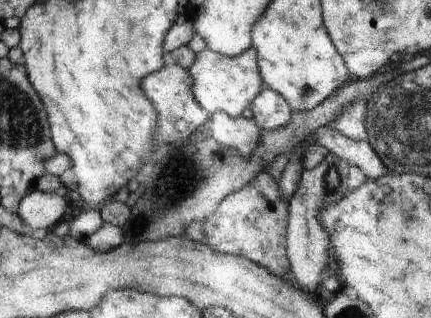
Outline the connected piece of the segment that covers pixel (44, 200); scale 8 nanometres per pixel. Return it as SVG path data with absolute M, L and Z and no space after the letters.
M30 191L18 206L17 215L25 221L29 229L50 229L52 225L60 223L64 209L64 197L56 193Z

